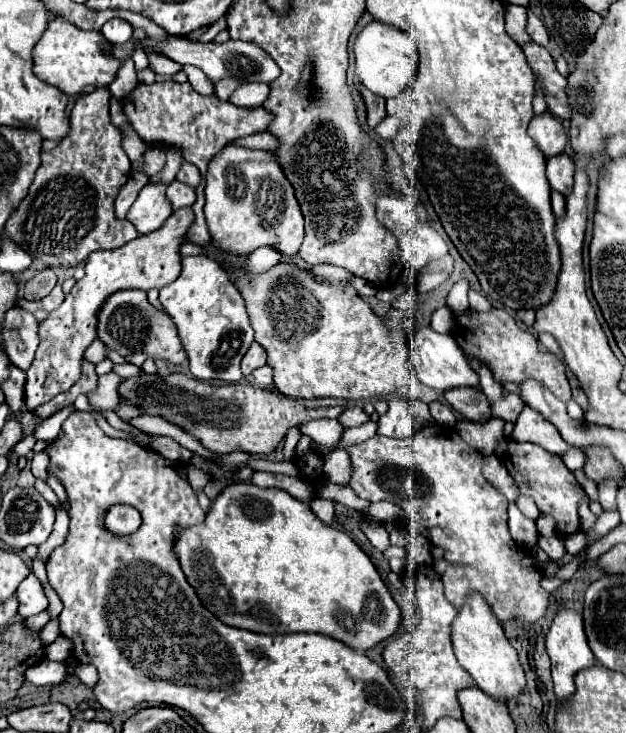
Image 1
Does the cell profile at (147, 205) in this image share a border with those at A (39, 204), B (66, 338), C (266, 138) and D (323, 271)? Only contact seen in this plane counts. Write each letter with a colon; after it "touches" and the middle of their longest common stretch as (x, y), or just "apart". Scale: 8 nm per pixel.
A: touches (133, 225)
B: touches (160, 227)
C: apart
D: apart

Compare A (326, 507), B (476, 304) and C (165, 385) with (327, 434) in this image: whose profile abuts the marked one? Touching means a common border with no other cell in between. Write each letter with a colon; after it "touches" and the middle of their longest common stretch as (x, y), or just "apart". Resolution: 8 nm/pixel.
A: apart
B: apart
C: touches (317, 418)

